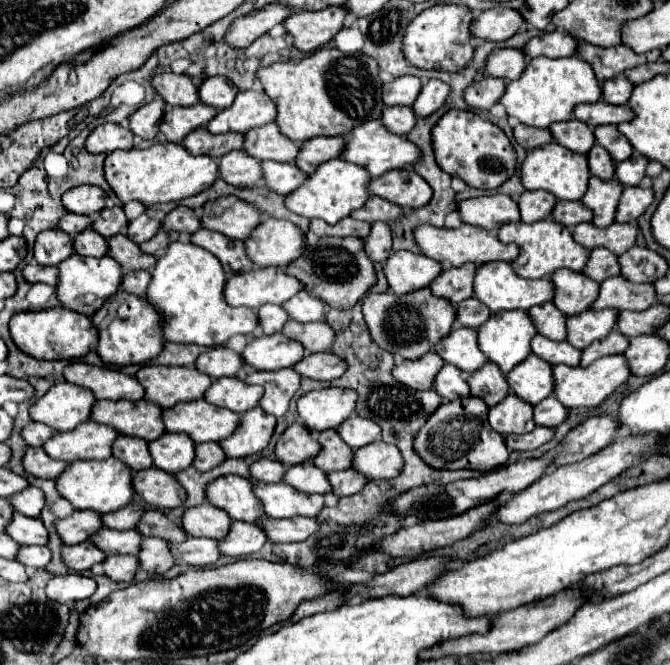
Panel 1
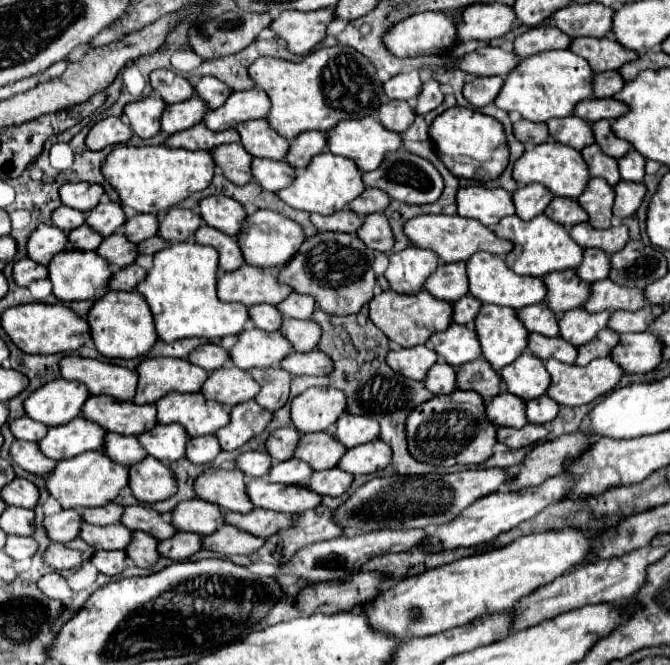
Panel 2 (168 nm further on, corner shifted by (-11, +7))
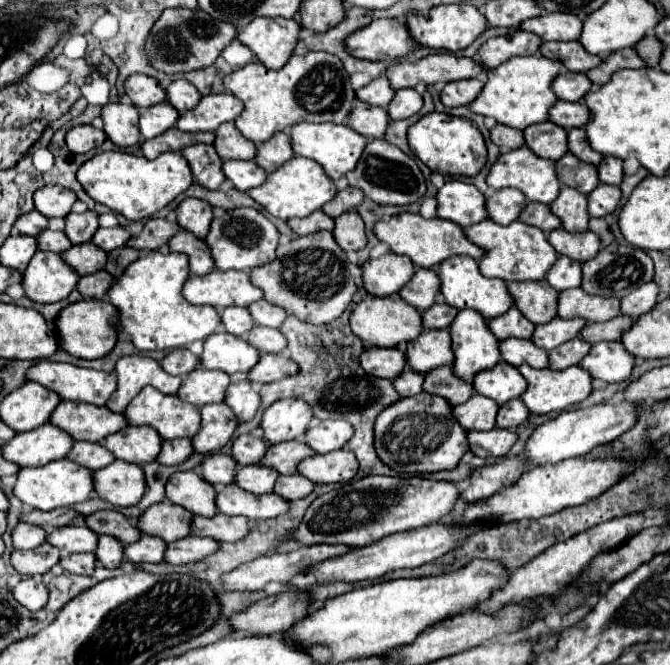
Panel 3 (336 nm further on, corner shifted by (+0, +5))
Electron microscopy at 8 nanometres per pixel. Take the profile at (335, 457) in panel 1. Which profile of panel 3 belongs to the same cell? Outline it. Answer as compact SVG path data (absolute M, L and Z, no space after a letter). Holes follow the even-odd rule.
M286 441L278 445L270 445L260 459L260 465L276 469L280 475L296 475L296 467L304 457L310 457L312 449L302 441Z

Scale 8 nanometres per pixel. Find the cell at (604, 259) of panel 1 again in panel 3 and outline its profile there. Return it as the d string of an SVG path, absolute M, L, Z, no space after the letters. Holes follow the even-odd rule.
M558 257L556 263L550 267L546 281L556 289L556 291L566 291L566 289L574 289L580 287L582 283L582 275L580 275L580 265L568 257Z

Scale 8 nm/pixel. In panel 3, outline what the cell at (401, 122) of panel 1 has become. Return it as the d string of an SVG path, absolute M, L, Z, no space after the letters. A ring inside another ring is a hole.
M356 101L352 115L348 115L348 127L364 135L366 139L382 139L388 127L388 113L382 107L372 107L368 103Z

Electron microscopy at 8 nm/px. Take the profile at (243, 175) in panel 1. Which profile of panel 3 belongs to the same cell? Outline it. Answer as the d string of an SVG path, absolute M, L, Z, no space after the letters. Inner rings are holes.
M194 143L192 147L184 147L184 151L180 151L180 153L188 161L192 175L194 175L194 181L198 185L214 191L226 179L222 173L222 159L216 155L212 145Z

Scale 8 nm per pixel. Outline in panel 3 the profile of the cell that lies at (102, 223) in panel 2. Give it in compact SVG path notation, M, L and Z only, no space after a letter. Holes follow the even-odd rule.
M86 211L86 213L80 213L80 215L78 213L68 213L64 221L66 221L64 233L74 245L90 241L92 235L98 229L98 215L94 211Z

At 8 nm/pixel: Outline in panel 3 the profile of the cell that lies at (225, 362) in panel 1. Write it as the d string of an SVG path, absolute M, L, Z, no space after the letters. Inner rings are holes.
M174 349L170 353L164 355L164 359L160 361L160 367L170 373L170 375L178 375L184 377L188 375L192 369L198 367L198 357L192 355L188 349Z

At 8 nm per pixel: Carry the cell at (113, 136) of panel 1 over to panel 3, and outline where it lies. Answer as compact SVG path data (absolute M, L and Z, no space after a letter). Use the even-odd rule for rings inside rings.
M76 125L66 133L66 145L72 153L88 153L90 149L100 147L106 141L106 133L102 129L94 129L92 125Z

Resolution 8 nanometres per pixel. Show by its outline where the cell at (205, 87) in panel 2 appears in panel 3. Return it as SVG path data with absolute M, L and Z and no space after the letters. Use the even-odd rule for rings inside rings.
M172 81L168 87L166 87L166 101L170 105L174 105L174 109L178 113L184 113L184 109L194 109L196 103L200 101L200 93L196 91L196 87L192 87L190 83L186 81Z

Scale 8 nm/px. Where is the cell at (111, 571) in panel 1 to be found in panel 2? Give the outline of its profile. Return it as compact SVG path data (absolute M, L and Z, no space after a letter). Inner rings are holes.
M95 551L91 561L103 575L121 575L127 565L127 555L125 551Z

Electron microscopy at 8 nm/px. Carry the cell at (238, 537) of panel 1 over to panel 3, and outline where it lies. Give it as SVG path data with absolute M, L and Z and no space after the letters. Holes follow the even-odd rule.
M188 535L184 539L168 543L162 561L168 565L186 565L186 563L200 561L206 555L212 555L216 549L218 549L218 541L208 537Z

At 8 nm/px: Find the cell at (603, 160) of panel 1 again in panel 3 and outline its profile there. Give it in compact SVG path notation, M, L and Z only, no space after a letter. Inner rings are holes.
M566 153L562 159L556 161L556 175L564 185L574 187L582 193L590 193L600 183L596 167L582 163L572 153Z

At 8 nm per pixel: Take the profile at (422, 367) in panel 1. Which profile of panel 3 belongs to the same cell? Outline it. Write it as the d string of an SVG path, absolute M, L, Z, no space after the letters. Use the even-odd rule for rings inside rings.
M370 347L370 349L364 349L364 353L360 355L360 365L372 377L394 379L404 371L406 357L400 347L392 347L392 349Z

